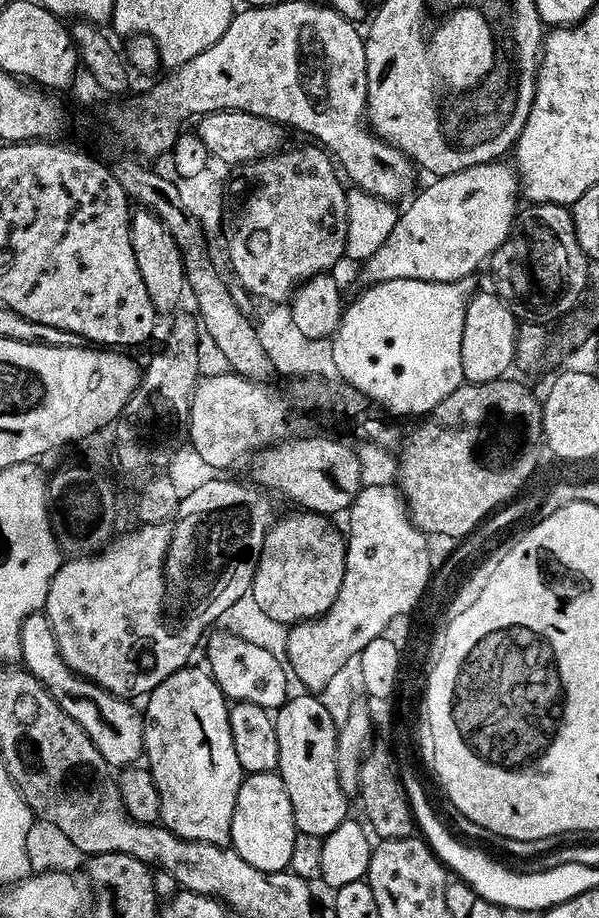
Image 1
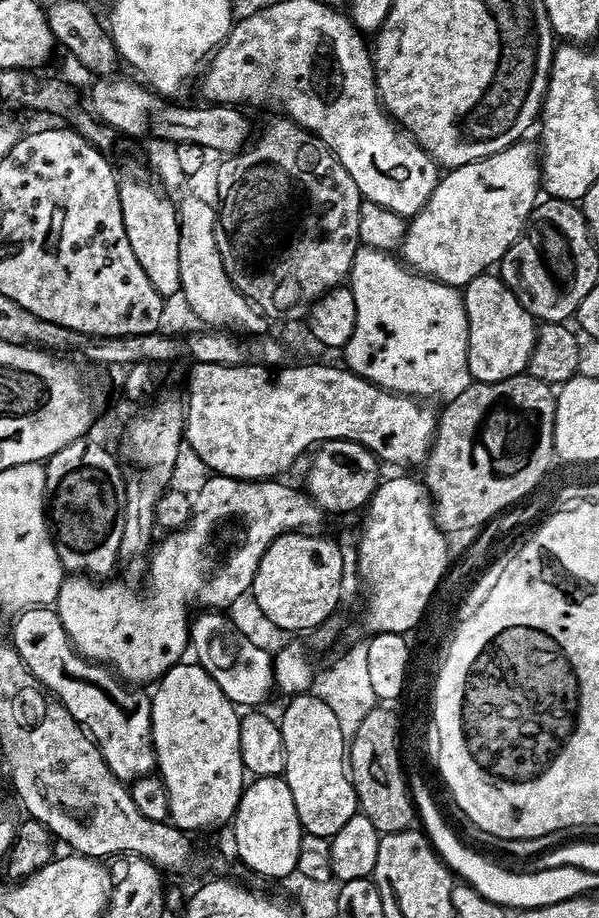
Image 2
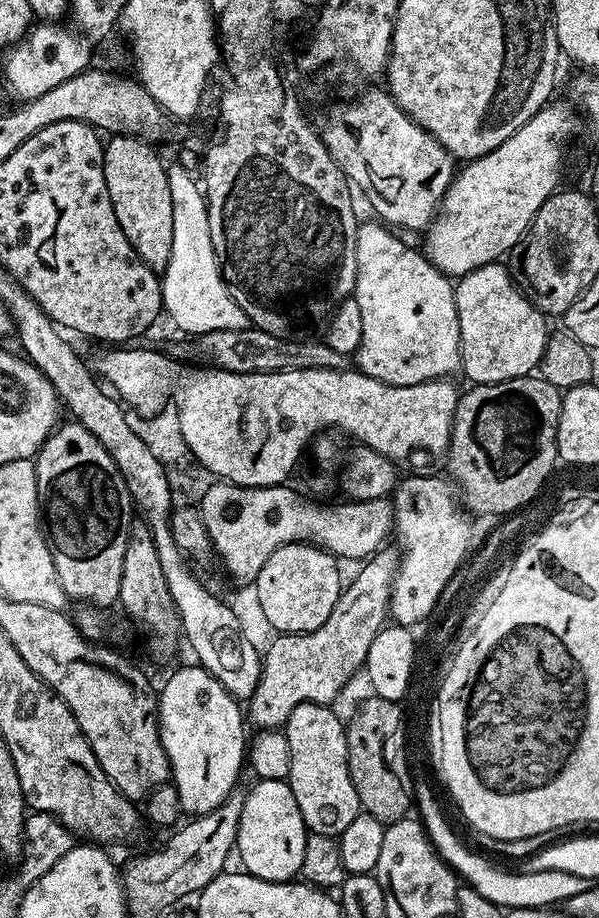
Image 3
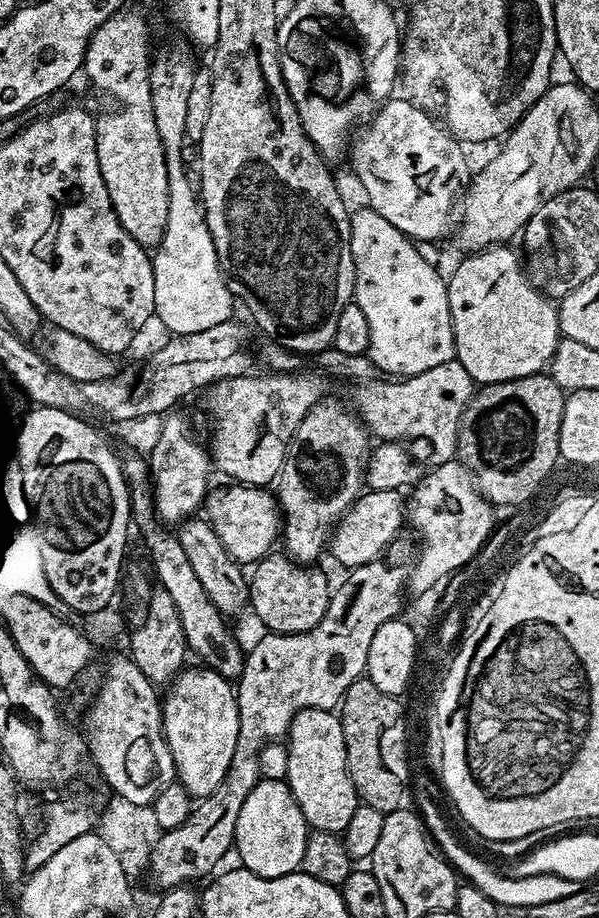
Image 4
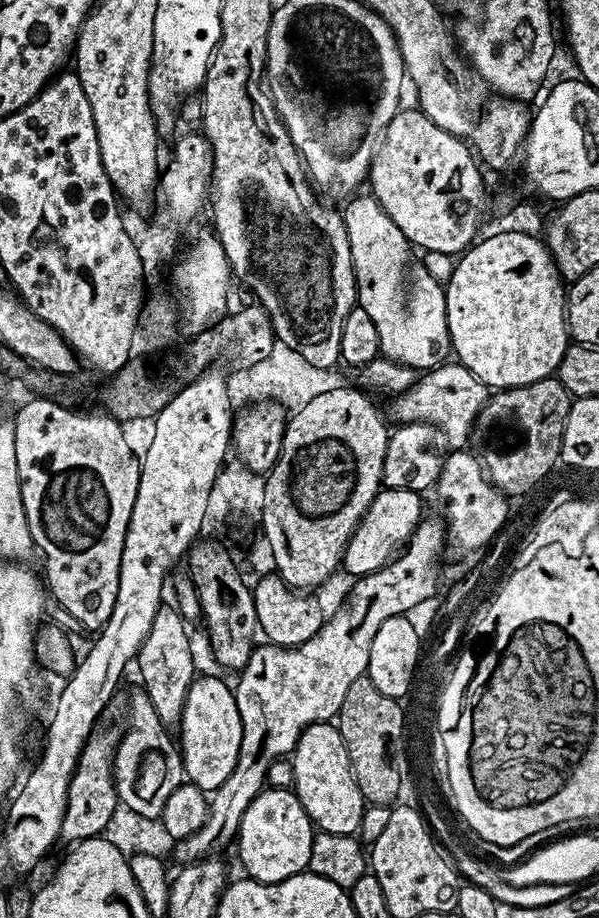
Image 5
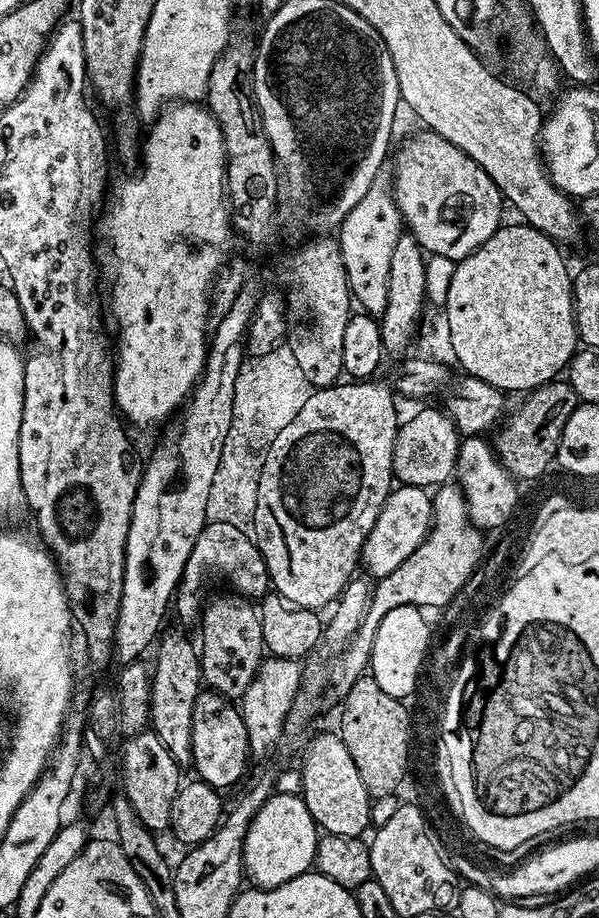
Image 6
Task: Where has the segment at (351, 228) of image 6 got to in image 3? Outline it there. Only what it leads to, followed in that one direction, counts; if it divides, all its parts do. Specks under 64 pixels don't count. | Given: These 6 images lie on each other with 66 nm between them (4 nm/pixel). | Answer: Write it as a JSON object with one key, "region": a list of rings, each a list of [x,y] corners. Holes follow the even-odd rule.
{"region":[[[361,223],[356,230],[356,287],[354,289],[354,298],[358,302],[358,314],[362,316],[362,334],[360,345],[355,350],[354,361],[355,367],[364,372],[370,378],[378,378],[387,384],[394,386],[414,386],[418,382],[427,380],[438,380],[441,378],[451,377],[452,371],[461,367],[460,362],[460,327],[458,326],[458,310],[456,309],[456,290],[453,281],[444,273],[440,272],[433,266],[423,251],[406,246],[399,235],[393,234],[383,223],[376,224]]]}

